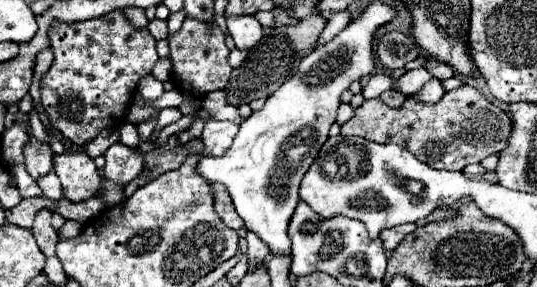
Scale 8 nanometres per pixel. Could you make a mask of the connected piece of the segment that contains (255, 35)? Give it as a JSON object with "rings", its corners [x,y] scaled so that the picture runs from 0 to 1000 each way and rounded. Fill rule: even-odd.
{"rings":[[[425,56],[421,84],[443,174],[469,174],[488,139],[488,91],[473,56]]]}

